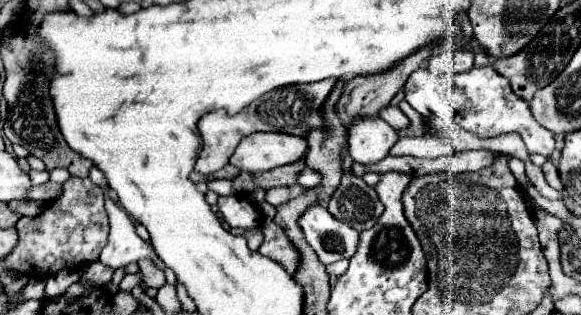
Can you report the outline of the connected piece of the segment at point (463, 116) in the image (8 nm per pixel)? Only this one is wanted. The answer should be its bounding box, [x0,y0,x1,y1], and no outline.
[455,65,555,155]

